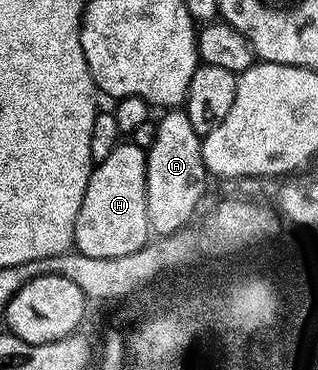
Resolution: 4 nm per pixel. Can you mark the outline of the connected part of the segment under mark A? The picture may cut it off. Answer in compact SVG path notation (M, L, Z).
M172 107L165 113L168 114L155 122L156 134L146 150L146 215L149 230L156 237L168 237L178 232L197 216L196 208L210 182L209 171L202 159L202 137L194 131L187 112Z

